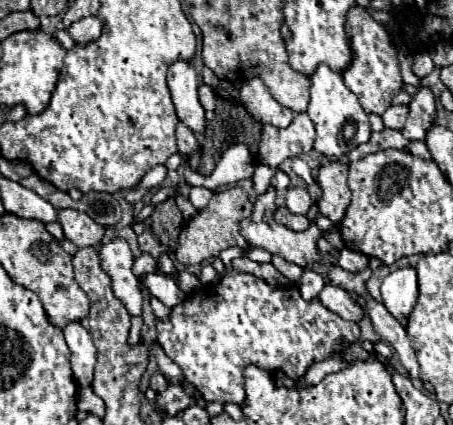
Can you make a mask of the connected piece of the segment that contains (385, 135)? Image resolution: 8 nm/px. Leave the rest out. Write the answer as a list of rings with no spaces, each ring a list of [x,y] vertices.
[[[385,128],[381,132],[373,132],[371,140],[367,144],[357,146],[355,150],[349,152],[349,160],[357,160],[365,154],[373,154],[379,150],[387,150],[387,148],[397,148],[397,150],[407,150],[407,140],[403,138],[403,134],[399,130],[391,130]]]

